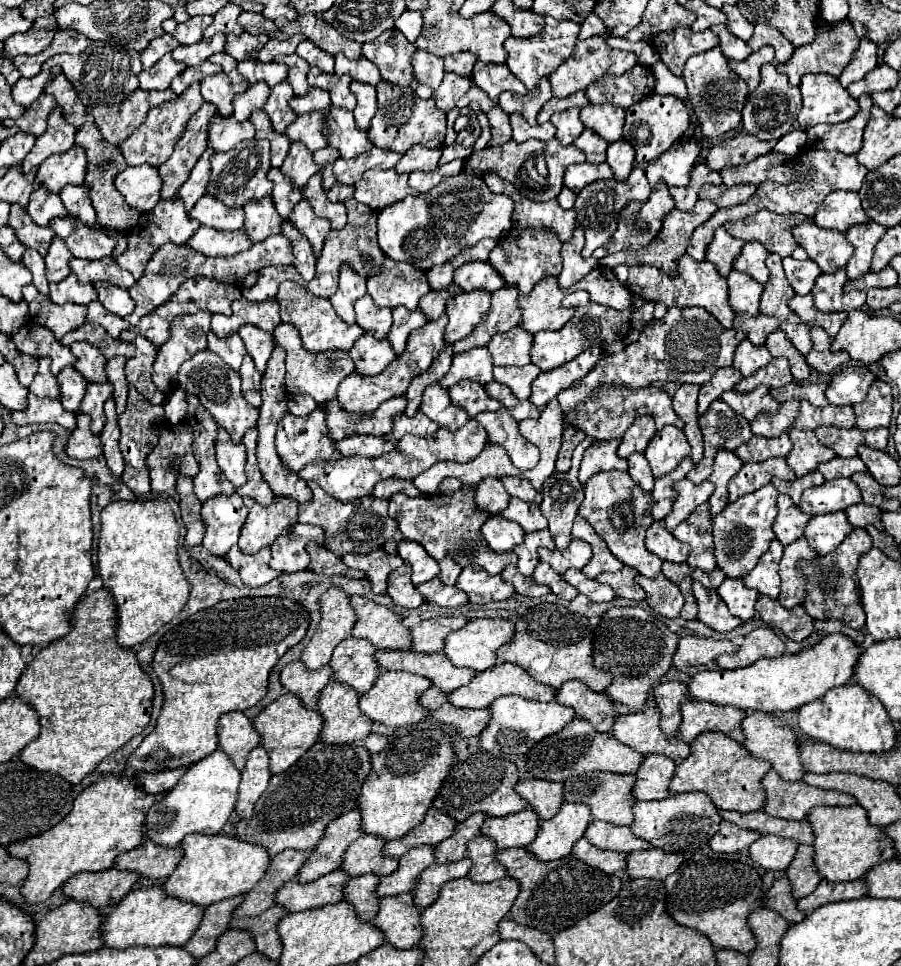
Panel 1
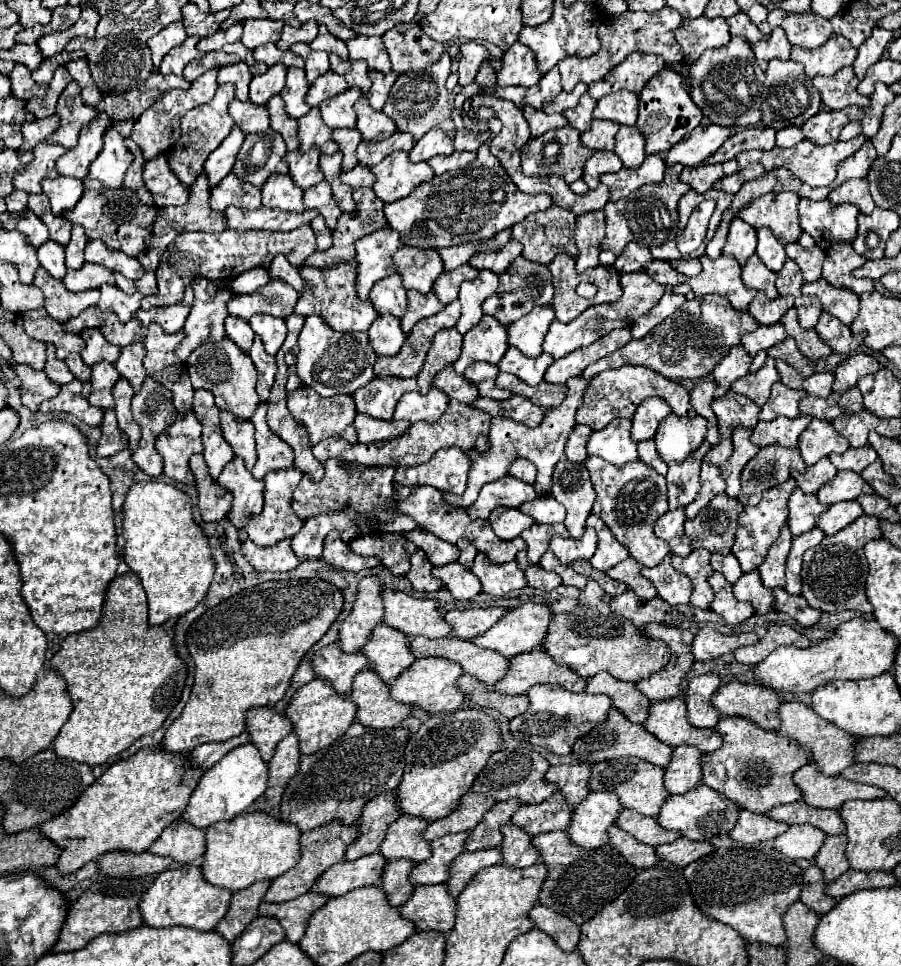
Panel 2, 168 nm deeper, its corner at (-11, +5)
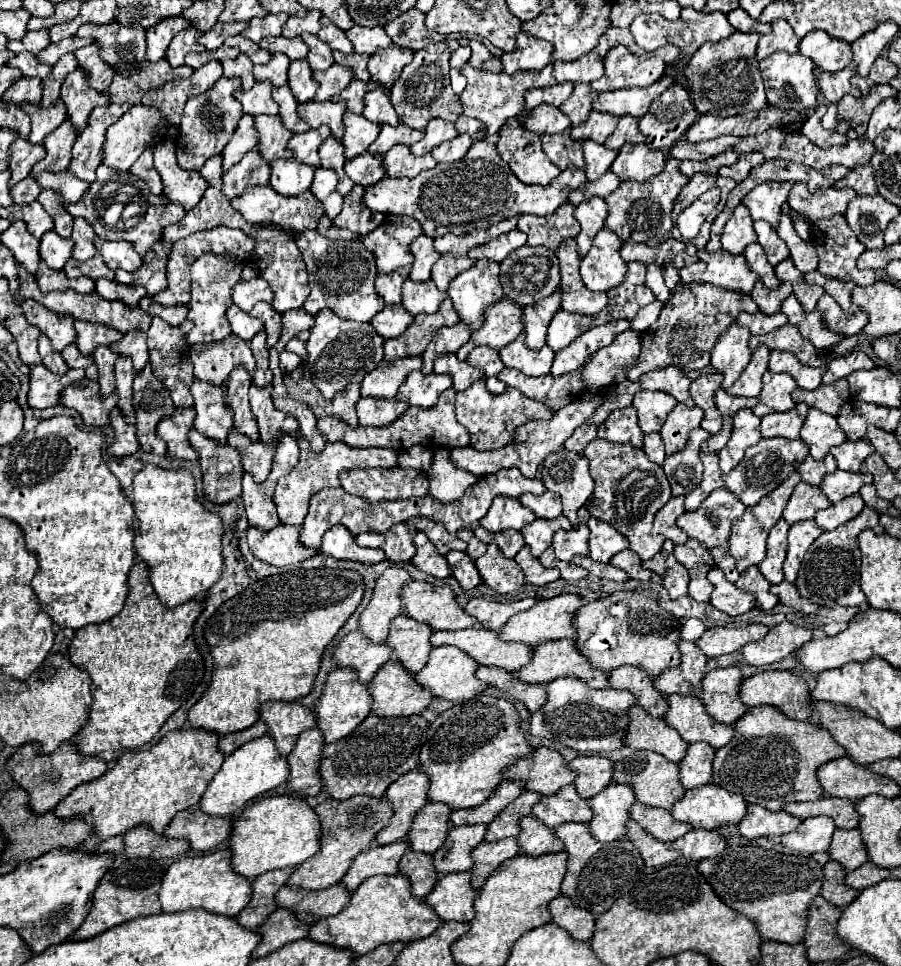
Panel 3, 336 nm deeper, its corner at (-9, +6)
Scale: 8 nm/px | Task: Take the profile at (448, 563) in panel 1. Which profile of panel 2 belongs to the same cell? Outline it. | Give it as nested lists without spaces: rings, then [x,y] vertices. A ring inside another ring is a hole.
[[[460,539],[458,543],[456,543],[456,547],[460,549],[460,559],[458,559],[458,563],[462,565],[462,567],[466,567],[466,569],[470,569],[472,567],[472,563],[474,563],[474,557],[476,557],[476,547],[472,545],[472,541],[468,541],[468,539]]]

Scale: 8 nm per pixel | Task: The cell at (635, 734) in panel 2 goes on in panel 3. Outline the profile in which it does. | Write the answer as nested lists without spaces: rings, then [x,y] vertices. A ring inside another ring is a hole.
[[[636,704],[628,710],[628,716],[630,724],[626,726],[624,746],[634,750],[658,752],[670,762],[682,760],[688,744],[662,718],[646,716],[646,712],[642,712]]]

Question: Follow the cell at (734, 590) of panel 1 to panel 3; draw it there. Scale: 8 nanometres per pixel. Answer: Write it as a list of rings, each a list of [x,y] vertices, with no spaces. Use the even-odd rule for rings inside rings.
[[[750,566],[738,578],[736,586],[744,592],[750,592],[760,602],[760,608],[764,608],[764,610],[772,610],[778,604],[778,598],[770,592],[770,582],[760,574],[758,566]]]

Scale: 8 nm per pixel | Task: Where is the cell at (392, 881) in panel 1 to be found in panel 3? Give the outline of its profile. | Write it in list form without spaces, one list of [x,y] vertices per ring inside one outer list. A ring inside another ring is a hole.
[[[458,826],[452,828],[444,844],[434,852],[434,868],[440,876],[452,872],[466,872],[472,868],[470,852],[484,840],[486,826]]]

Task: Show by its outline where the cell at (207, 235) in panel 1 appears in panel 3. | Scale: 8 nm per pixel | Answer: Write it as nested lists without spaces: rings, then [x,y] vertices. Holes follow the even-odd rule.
[[[270,186],[246,188],[246,192],[242,196],[238,196],[238,200],[232,200],[232,208],[238,210],[250,224],[276,224],[280,228],[294,230],[294,232],[302,232],[306,228],[314,230],[318,220],[324,216],[322,204],[318,204],[318,200],[314,200],[312,192],[304,192],[302,196],[286,198],[286,196],[278,196],[278,192],[274,192]]]

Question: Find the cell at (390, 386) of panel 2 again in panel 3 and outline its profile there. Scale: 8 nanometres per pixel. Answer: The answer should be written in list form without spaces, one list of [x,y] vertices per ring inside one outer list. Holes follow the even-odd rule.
[[[414,356],[414,358],[406,358],[406,360],[382,360],[378,364],[378,368],[374,368],[374,372],[366,374],[366,378],[362,380],[362,396],[364,398],[384,398],[384,400],[392,400],[398,392],[398,388],[406,382],[408,374],[412,374],[414,370],[422,368],[422,358]]]

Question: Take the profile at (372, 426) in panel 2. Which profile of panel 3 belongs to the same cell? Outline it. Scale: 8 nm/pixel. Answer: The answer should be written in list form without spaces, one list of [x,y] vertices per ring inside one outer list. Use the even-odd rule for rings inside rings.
[[[358,400],[358,420],[362,426],[388,426],[406,414],[410,406],[398,400]]]

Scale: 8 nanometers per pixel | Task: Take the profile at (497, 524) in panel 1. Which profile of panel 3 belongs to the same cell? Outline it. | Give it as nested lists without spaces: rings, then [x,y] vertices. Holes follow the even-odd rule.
[[[498,496],[492,502],[488,514],[480,520],[480,526],[484,526],[488,532],[504,532],[508,528],[522,530],[526,524],[530,524],[534,520],[536,520],[534,512],[524,508],[520,504],[520,500]]]

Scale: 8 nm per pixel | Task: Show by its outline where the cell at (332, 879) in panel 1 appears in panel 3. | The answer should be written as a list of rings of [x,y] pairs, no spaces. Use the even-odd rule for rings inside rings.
[[[402,838],[398,842],[360,852],[354,858],[354,862],[350,864],[350,868],[344,874],[344,878],[340,880],[340,884],[348,892],[352,892],[354,888],[358,888],[358,884],[364,878],[370,878],[376,874],[396,874],[398,872],[398,860],[404,856],[406,850],[408,850],[408,842],[406,842],[406,838]]]

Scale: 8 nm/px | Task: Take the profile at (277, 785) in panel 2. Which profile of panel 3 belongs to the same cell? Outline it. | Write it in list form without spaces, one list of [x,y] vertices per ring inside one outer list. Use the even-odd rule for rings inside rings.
[[[312,728],[298,736],[294,750],[286,756],[288,762],[288,780],[286,788],[302,797],[316,796],[320,793],[318,764],[322,754],[322,734]]]

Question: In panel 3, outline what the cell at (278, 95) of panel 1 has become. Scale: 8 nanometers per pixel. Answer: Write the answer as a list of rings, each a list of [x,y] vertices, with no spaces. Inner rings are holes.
[[[306,60],[290,62],[288,86],[290,86],[294,98],[296,98],[300,104],[304,104],[304,102],[308,102],[308,100],[314,98],[314,92],[316,92],[316,88],[318,88],[318,84],[314,84],[312,72],[310,72],[310,66],[306,64]]]

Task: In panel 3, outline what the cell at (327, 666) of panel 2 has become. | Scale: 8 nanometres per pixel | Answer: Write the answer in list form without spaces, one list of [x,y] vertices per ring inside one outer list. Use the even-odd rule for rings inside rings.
[[[358,630],[344,636],[336,650],[334,650],[334,662],[340,668],[352,668],[358,674],[360,684],[368,684],[376,670],[392,658],[392,652],[384,644],[370,644]]]

